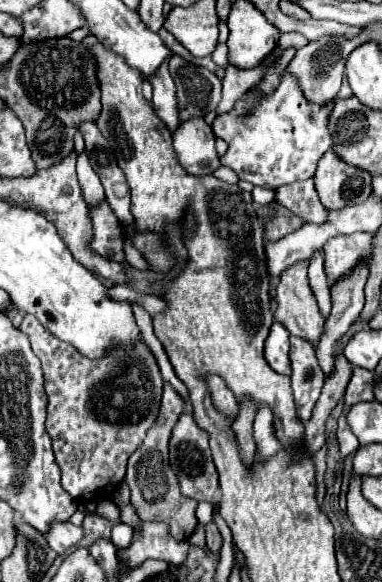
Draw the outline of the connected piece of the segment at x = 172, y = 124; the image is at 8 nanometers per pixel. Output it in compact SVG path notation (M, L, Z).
M161 63L161 67L153 73L147 75L145 79L153 87L153 107L157 109L157 115L165 121L165 125L175 131L177 125L181 123L177 117L177 97L175 97L175 83L167 71L167 63Z

